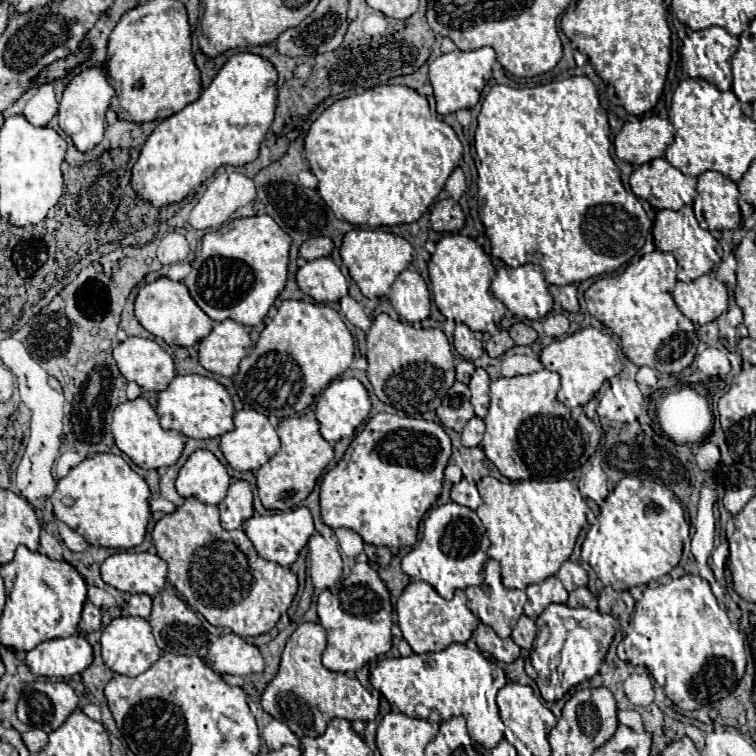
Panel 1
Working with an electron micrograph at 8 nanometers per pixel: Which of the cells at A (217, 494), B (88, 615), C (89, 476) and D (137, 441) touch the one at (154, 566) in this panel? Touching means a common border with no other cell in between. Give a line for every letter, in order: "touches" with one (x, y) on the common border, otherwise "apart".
A: apart
B: apart
C: touches (124, 550)
D: apart

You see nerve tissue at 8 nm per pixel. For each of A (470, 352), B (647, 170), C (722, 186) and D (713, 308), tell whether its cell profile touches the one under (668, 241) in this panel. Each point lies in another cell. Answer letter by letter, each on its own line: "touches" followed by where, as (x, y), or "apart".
A: apart
B: touches (672, 209)
C: touches (697, 221)
D: touches (695, 278)

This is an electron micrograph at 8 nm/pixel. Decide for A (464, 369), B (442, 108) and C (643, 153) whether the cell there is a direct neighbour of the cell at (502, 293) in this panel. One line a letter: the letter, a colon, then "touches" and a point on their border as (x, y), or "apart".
A: apart
B: apart
C: apart

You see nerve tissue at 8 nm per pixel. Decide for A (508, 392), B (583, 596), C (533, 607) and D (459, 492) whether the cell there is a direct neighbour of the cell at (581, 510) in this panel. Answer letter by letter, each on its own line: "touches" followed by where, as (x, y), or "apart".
A: touches (532, 478)
B: apart
C: touches (541, 582)
D: touches (479, 495)

